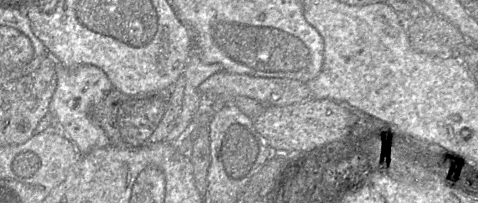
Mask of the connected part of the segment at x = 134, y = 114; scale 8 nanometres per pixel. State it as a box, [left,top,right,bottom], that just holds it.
[90,76,185,150]

